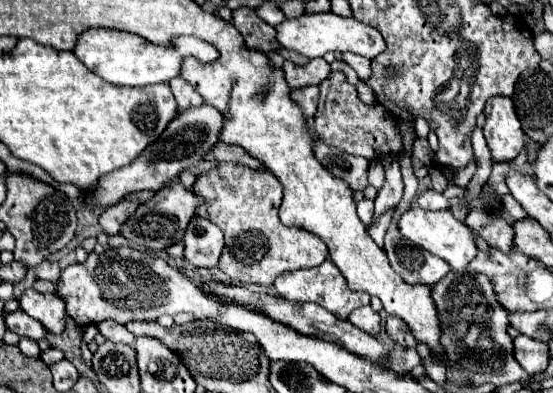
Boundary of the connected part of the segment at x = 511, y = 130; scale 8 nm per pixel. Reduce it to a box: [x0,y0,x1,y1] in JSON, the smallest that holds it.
[484,97,524,161]

